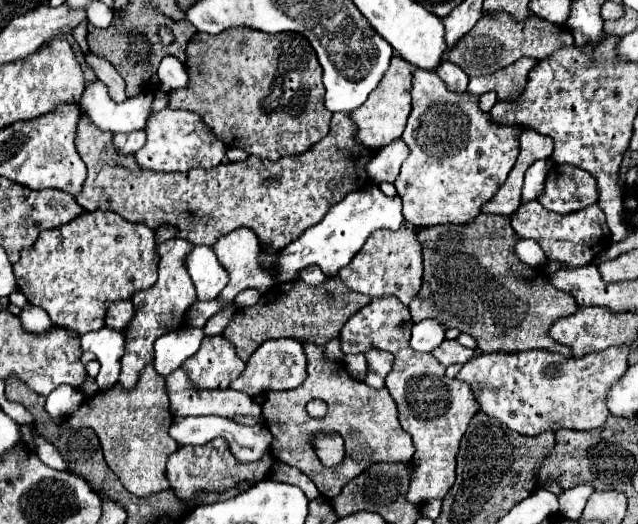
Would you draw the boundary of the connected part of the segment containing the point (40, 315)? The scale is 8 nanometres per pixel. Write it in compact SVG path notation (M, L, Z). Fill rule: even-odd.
M26 305L20 313L20 323L22 323L22 329L28 331L28 333L34 333L34 335L42 335L42 333L48 333L54 329L54 323L50 321L50 317L46 315L46 311L42 307L36 307L36 305Z

